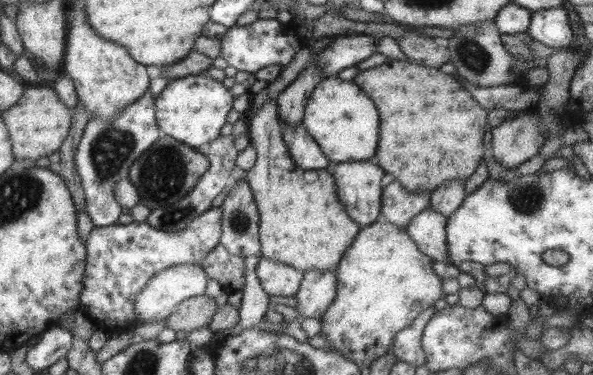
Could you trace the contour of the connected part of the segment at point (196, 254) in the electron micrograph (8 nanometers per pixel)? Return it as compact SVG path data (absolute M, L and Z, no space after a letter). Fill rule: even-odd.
M210 208L188 223L182 231L160 231L148 225L148 222L132 222L129 224L116 224L108 227L95 227L86 239L86 275L82 279L79 308L96 323L101 331L111 333L128 332L134 330L135 314L133 304L136 296L144 291L148 280L158 272L172 266L184 264L197 264L206 258L206 254L215 251L219 245L222 233L222 208Z

